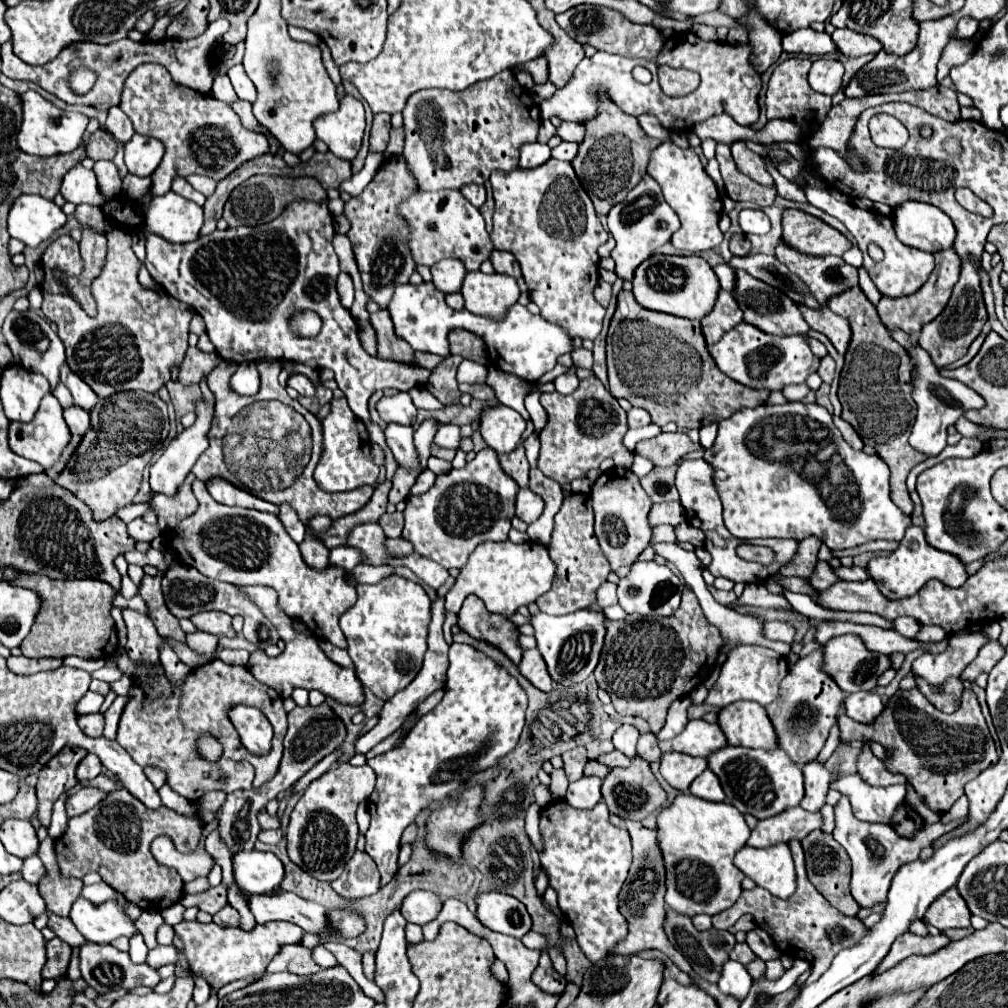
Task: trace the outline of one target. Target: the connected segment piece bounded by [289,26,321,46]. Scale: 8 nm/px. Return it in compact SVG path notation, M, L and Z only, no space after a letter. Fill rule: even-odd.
M289 26L289 34L291 34L291 38L295 38L295 40L303 40L303 42L309 42L309 44L321 44L321 38L315 34L315 32L311 32L311 30L305 30L305 28L297 28L297 26Z

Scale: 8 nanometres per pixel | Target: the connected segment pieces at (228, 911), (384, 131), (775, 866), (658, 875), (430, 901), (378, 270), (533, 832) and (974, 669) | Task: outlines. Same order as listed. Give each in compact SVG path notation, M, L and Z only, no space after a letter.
M225 906L213 916L213 922L219 926L239 926L239 920L241 920L241 916L233 906Z
M375 114L373 116L373 126L371 126L371 150L383 152L387 142L389 142L389 132L391 132L391 114Z
M775 844L769 848L743 846L735 856L735 866L777 898L789 898L795 892L797 876L787 844Z
M627 820L627 830L629 830L631 842L633 842L633 864L631 864L629 876L621 888L619 908L629 922L629 934L613 952L629 956L629 954L639 954L641 950L647 950L647 948L657 948L663 954L667 954L673 960L673 964L679 966L683 972L689 972L691 976L695 976L691 966L687 964L687 960L673 948L673 944L667 940L667 934L663 934L663 920L667 914L665 904L663 904L665 864L663 864L663 856L659 852L657 830L649 830L649 828L641 826L641 822L635 822L635 820Z
M415 890L403 898L401 912L407 922L423 926L423 924L431 922L433 918L437 918L441 906L443 904L437 894L433 894L429 890Z
M395 154L385 158L379 172L361 192L361 196L353 198L353 202L345 202L343 216L351 222L347 236L353 244L355 260L363 278L363 288L381 308L387 308L393 290L399 284L407 284L409 276L415 270L415 260L407 248L407 236L411 228L407 228L407 220L399 216L399 204L407 200L407 196L411 196L411 192L415 190L419 188L415 184L415 176L407 166L407 160L403 160L403 154Z
M531 804L529 810L527 810L527 816L525 816L525 828L527 828L527 834L529 838L533 840L533 846L537 850L541 850L541 834L539 834L539 814L541 814L541 808L537 804Z
M987 642L987 644L979 650L979 656L963 670L963 674L959 676L959 680L961 680L961 682L965 682L965 680L971 680L971 682L973 682L979 674L991 672L991 668L999 662L999 658L1003 658L1003 654L1005 654L1005 650L1001 648L999 642Z

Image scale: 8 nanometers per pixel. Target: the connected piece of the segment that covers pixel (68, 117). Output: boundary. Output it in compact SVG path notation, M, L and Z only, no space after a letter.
M27 90L25 94L21 94L21 100L23 100L23 124L17 134L17 144L23 152L37 156L53 156L71 152L81 144L81 136L89 124L89 118L85 114L61 110L43 96L39 96L35 90Z

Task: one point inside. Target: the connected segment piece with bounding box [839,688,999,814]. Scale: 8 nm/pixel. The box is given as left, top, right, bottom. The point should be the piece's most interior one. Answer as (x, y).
(939, 753)

